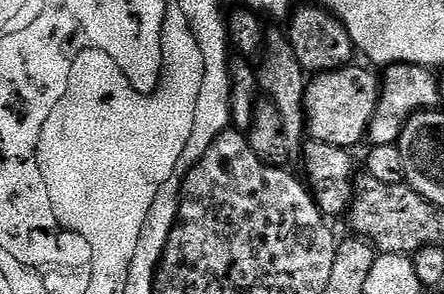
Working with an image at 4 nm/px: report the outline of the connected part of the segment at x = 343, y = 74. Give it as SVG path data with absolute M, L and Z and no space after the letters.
M348 65L339 71L324 71L316 74L307 84L307 131L310 138L325 141L329 145L337 145L348 149L355 149L359 142L367 139L367 131L371 128L374 113L379 105L381 79L378 74L366 71L363 67Z

